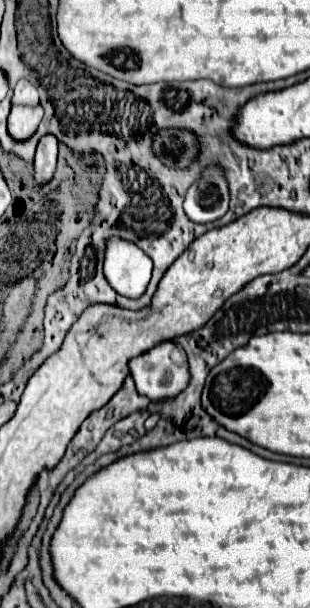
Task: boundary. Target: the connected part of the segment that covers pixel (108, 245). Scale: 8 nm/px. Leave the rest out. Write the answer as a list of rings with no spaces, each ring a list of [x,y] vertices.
[[[115,235],[105,241],[103,273],[109,285],[119,295],[133,299],[139,297],[147,289],[151,269],[153,269],[151,257],[145,251],[141,251],[135,243]]]

